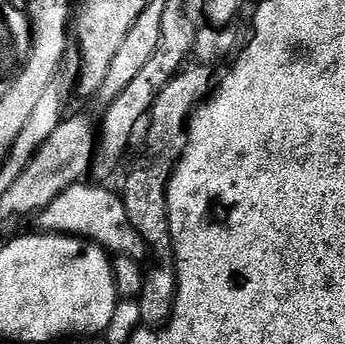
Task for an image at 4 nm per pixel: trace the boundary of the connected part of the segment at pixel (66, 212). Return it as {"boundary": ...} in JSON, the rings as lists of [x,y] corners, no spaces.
{"boundary":[[[79,181],[73,183],[60,197],[56,197],[44,210],[37,212],[37,230],[52,235],[74,235],[78,239],[88,239],[103,247],[111,256],[132,257],[139,261],[148,255],[146,242],[132,229],[128,213],[124,209],[122,196],[117,190],[109,191],[98,181]]]}

